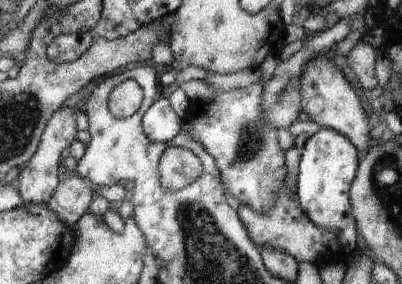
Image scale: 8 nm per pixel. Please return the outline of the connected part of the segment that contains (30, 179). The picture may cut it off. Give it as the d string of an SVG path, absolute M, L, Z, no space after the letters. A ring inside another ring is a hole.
M82 104L71 106L70 108L58 109L47 122L44 132L42 133L38 150L31 156L31 159L20 169L19 178L19 195L25 204L46 204L52 196L52 193L59 185L57 171L59 164L63 163L63 149L67 149L77 133L75 123L75 113L82 108Z

